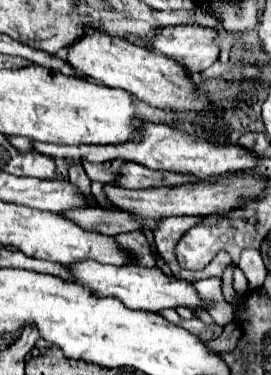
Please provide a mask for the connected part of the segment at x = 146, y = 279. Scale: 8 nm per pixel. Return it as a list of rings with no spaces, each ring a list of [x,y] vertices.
[[[81,261],[75,265],[69,265],[69,269],[75,275],[75,283],[91,287],[97,295],[107,297],[119,297],[127,307],[131,309],[143,309],[151,313],[159,313],[163,309],[177,309],[177,307],[187,307],[191,311],[205,309],[209,311],[211,303],[203,301],[193,287],[193,283],[165,275],[161,269],[149,269],[149,267],[137,267],[137,265],[125,265],[125,267],[115,267],[115,265],[99,265],[95,261]]]

